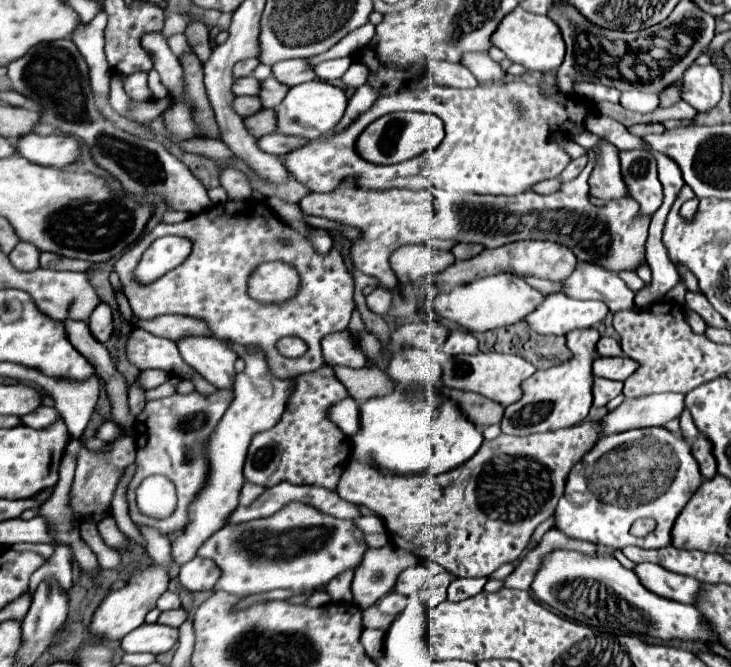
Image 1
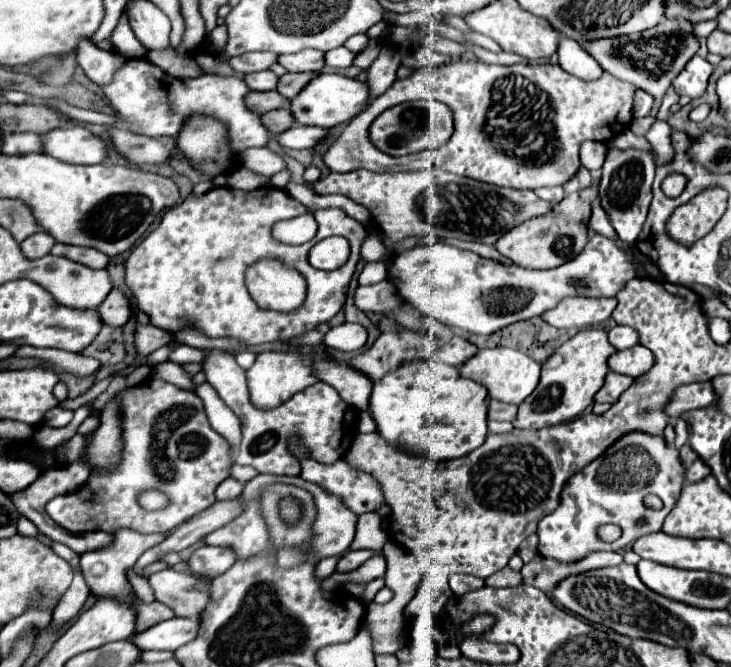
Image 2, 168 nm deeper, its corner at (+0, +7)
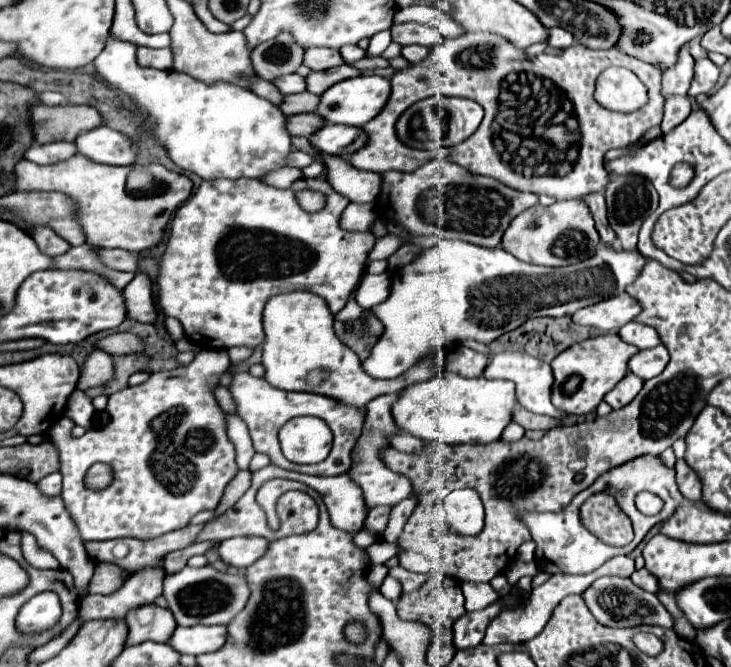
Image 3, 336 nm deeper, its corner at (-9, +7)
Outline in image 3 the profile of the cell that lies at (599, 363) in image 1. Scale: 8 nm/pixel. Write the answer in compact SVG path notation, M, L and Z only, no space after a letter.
M657 345L653 349L645 349L635 353L629 359L629 371L635 373L637 377L641 377L643 381L657 377L659 373L663 373L663 369L667 367L669 361L669 353L665 349L665 345Z

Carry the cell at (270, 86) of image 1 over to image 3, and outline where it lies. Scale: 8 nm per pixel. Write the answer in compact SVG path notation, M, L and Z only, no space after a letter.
M341 65L341 67L333 67L333 69L327 69L327 71L313 71L305 77L307 81L307 91L309 93L315 93L315 95L321 95L325 89L329 89L331 85L335 85L337 81L343 81L347 77L355 77L359 75L359 71L351 65Z

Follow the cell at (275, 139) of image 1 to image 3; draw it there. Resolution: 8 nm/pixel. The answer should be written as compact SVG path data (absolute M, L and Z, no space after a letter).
M323 125L321 129L317 129L317 133L313 133L309 137L311 145L317 147L323 153L329 155L341 155L351 143L361 141L363 139L363 131L359 127L349 127L349 125Z

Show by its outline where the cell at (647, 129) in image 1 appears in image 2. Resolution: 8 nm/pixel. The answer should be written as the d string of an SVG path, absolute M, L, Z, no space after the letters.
M644 117L644 119L634 119L630 129L636 133L636 135L646 135L646 131L652 127L652 121L654 117Z

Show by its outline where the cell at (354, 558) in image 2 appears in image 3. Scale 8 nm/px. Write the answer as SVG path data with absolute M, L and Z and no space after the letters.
M377 541L371 547L365 549L367 557L369 557L369 565L377 565L377 563L385 563L387 559L395 557L399 553L399 547L387 541Z

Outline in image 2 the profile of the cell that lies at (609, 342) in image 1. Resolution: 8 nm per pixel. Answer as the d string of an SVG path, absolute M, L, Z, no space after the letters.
M616 325L614 329L610 329L608 337L610 337L610 341L612 341L612 345L616 349L630 349L630 347L634 347L634 345L640 343L638 331L632 329L632 327L620 327L620 325Z

